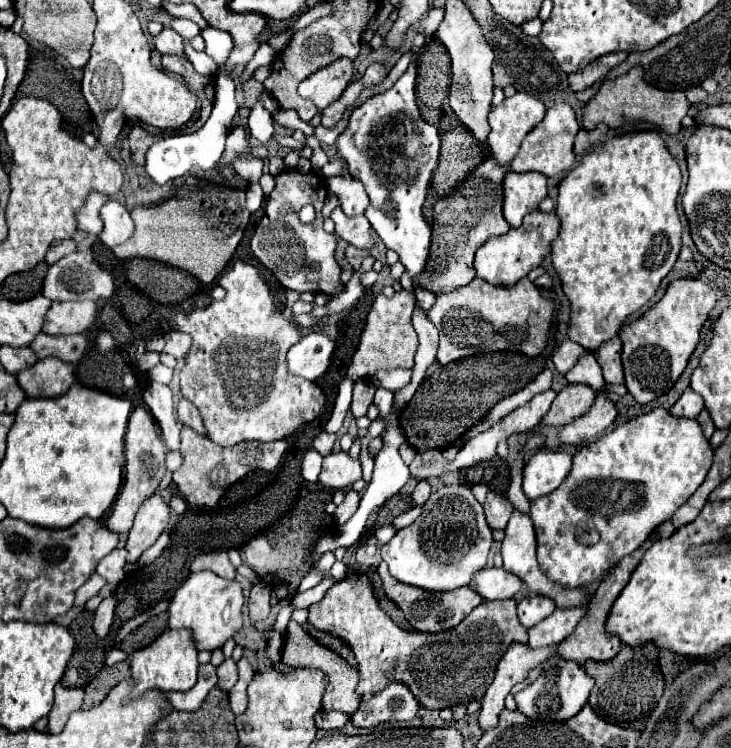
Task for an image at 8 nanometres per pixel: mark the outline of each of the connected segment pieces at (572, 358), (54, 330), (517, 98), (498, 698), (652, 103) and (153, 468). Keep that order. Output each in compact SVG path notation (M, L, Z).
M564 341L560 347L558 347L558 351L554 353L554 365L556 365L556 369L560 371L560 373L568 373L576 363L578 363L578 359L580 357L584 357L584 355L588 355L590 351L588 349L584 349L582 345L578 345L578 343L574 343L574 341Z
M74 301L74 303L52 303L46 313L44 333L48 335L72 335L84 333L96 321L96 303Z
M516 93L496 105L488 115L492 131L486 143L490 147L492 157L500 165L510 163L518 153L526 133L540 123L544 113L544 103L528 93Z
M516 643L510 645L504 657L498 661L494 681L490 683L484 699L482 699L482 711L480 711L480 727L484 731L492 729L498 723L498 715L504 709L504 699L510 693L510 689L524 681L528 671L552 657L558 651L558 645L532 649L528 643Z
M632 67L628 75L620 75L616 79L608 79L600 85L598 93L586 103L582 125L586 129L594 129L598 123L604 123L612 129L620 127L624 121L650 121L658 127L662 127L666 133L678 133L682 129L682 117L688 113L690 101L686 99L686 93L680 91L662 91L658 87L652 87L644 81L644 69Z
M138 407L132 411L130 415L130 423L128 423L128 431L126 431L126 473L124 473L124 483L122 489L112 505L112 513L106 519L108 529L112 529L114 533L128 533L132 527L132 521L136 517L136 511L140 509L140 505L156 493L164 473L166 473L166 445L162 443L160 435L158 435L158 423L152 417L152 413L148 413L148 409Z

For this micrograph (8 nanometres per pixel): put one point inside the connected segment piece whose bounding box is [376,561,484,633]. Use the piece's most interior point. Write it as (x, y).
(428, 611)

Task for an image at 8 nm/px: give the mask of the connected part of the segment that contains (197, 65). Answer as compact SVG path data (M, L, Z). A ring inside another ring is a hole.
M186 41L186 53L188 53L188 57L192 59L190 63L194 65L194 69L196 69L196 73L200 73L200 75L214 75L214 71L216 71L216 63L206 55L206 53L198 53L198 51L194 51L192 47L190 47L190 43Z

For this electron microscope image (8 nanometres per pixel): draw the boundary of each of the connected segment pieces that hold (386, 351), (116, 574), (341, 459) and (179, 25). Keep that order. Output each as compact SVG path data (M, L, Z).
M406 289L396 293L392 299L386 299L382 293L376 297L366 327L360 337L360 345L348 367L348 377L356 383L360 379L372 379L378 371L390 371L396 367L414 367L414 353L418 349L418 335L412 327L412 309L414 301Z
M114 549L98 563L96 573L102 575L106 579L106 583L118 585L124 579L124 571L122 571L124 563L126 563L126 549Z
M330 453L324 457L322 473L318 483L328 489L346 489L362 479L360 457L350 457L348 453Z
M174 19L172 21L172 29L178 31L184 39L192 39L196 35L200 35L200 27L188 19Z

